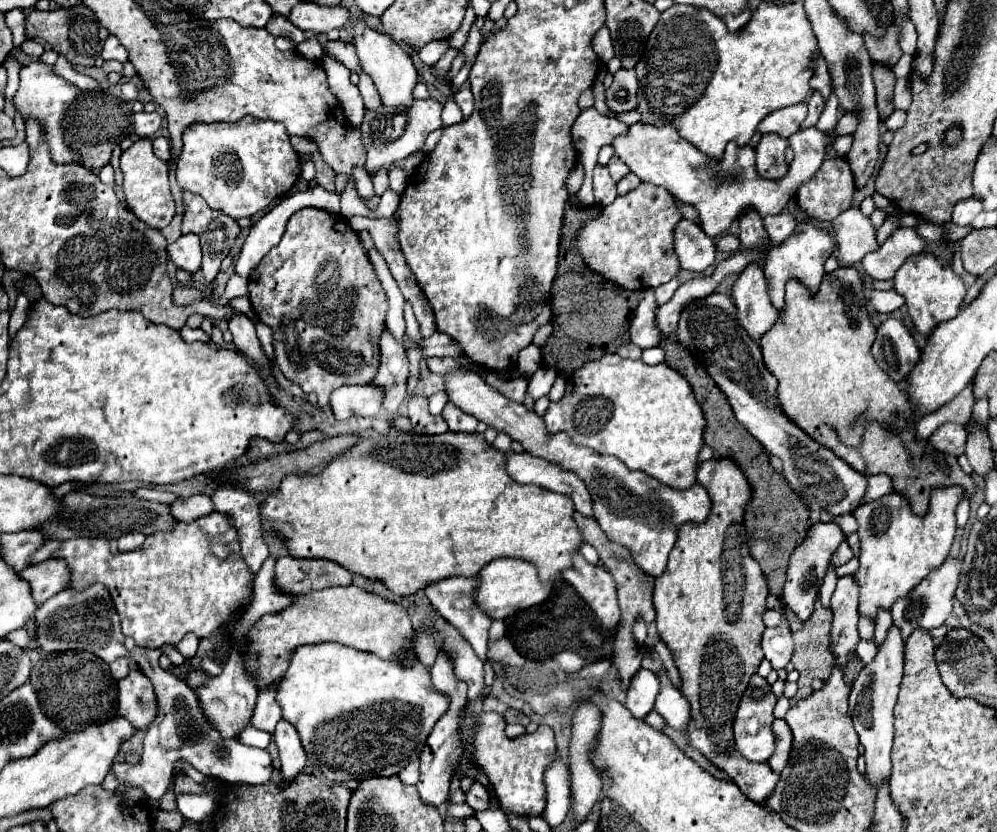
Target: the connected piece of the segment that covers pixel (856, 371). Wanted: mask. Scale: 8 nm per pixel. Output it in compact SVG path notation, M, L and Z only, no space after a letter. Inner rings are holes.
M838 267L832 273L826 273L820 289L810 293L800 281L790 279L786 283L786 307L778 313L778 321L766 335L760 339L760 349L764 357L766 369L778 379L778 403L786 417L796 423L804 433L808 433L820 445L832 449L840 459L844 459L850 467L858 469L864 475L872 473L886 473L894 481L894 491L904 493L914 509L914 513L924 515L928 509L930 489L932 487L946 487L946 485L962 485L966 497L974 493L974 481L966 475L954 457L934 453L928 449L928 443L916 443L914 427L908 427L900 435L888 435L884 431L882 421L888 421L894 413L904 413L912 417L910 405L900 391L898 383L894 383L874 361L870 347L874 341L876 327L872 325L870 313L866 309L866 295L864 295L864 281L856 267ZM858 417L864 417L862 423L852 425Z

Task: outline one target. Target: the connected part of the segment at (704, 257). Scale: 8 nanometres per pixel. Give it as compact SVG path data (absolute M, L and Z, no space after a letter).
M688 219L678 221L674 229L674 251L680 259L682 269L696 273L706 271L710 265L714 265L716 259L714 241Z

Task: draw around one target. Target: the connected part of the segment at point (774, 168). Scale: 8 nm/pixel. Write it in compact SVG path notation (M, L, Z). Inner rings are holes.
M764 133L760 143L756 145L756 171L764 179L780 179L786 175L786 159L784 151L788 147L788 139L778 137L776 133Z

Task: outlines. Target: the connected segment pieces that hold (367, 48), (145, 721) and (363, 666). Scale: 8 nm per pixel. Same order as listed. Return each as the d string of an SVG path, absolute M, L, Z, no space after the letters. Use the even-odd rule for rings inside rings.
M354 19L350 31L352 31L352 39L354 39L354 47L356 47L360 67L374 81L374 85L376 85L380 97L382 97L382 103L384 105L396 105L396 107L398 105L410 105L412 89L414 89L416 77L418 77L410 55L396 41L392 41L386 33L372 29L366 21Z
M132 669L118 681L118 715L144 731L154 721L156 713L158 699L152 681L140 669Z
M326 643L326 645L304 645L302 649L296 651L288 671L284 673L282 677L282 683L278 687L278 695L276 695L276 701L278 705L282 707L282 713L284 713L284 719L290 721L298 733L300 733L300 739L302 739L302 745L304 745L304 751L308 755L308 763L314 765L316 769L322 771L322 775L330 781L348 781L348 779L354 779L354 781L362 781L366 777L378 777L378 775L394 775L394 773L400 773L410 761L418 759L418 753L422 751L422 745L426 743L426 737L430 735L430 731L434 729L436 721L444 715L444 711L448 709L450 705L450 699L448 695L440 693L434 689L432 685L432 679L430 679L430 669L422 663L422 661L412 661L410 665L402 665L402 661L382 661L378 655L374 653L364 653L364 651L356 651L352 647L346 647L346 645L340 645L340 643Z

